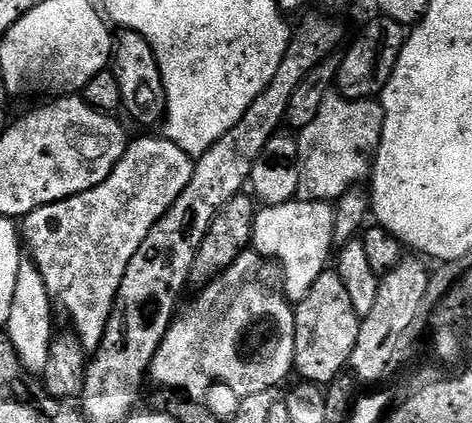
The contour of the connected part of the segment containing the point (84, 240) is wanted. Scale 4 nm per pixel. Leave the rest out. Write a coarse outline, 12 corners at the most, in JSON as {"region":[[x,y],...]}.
{"region":[[128,144],[97,187],[37,207],[21,241],[87,351],[129,259],[195,161]]}

